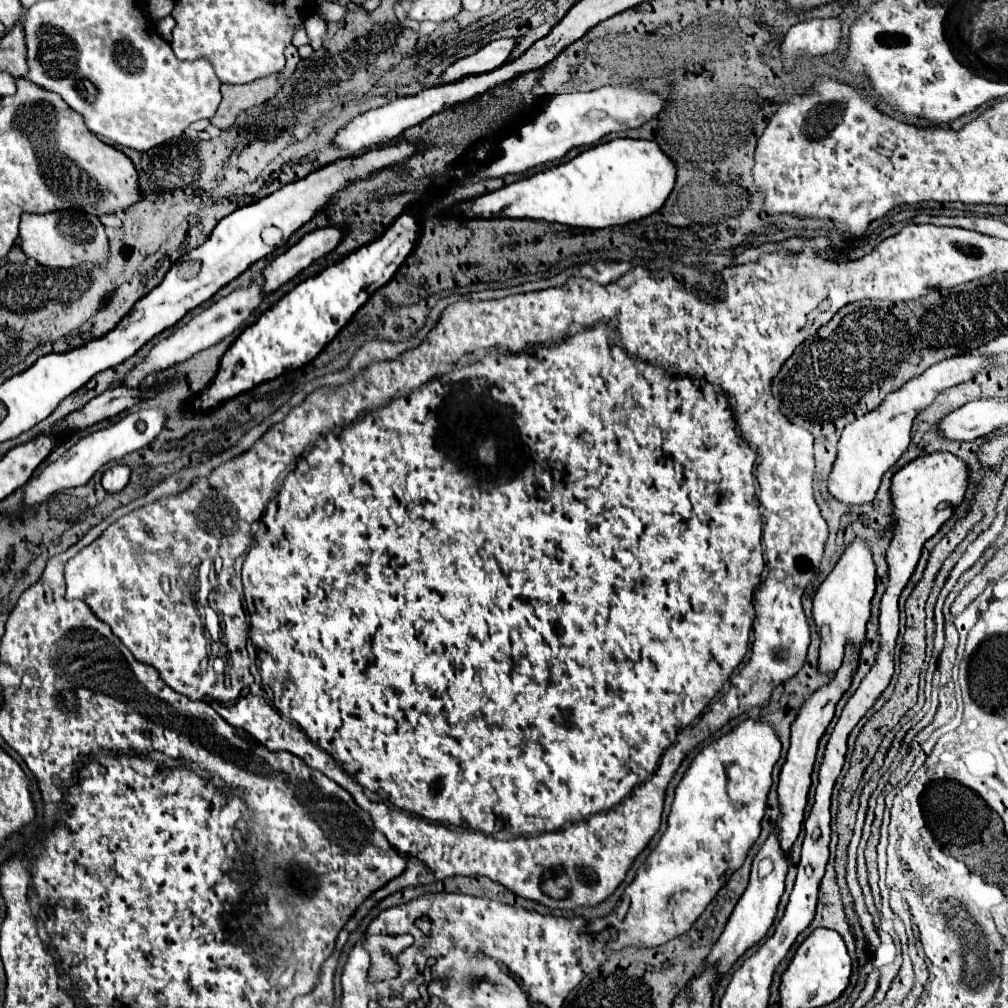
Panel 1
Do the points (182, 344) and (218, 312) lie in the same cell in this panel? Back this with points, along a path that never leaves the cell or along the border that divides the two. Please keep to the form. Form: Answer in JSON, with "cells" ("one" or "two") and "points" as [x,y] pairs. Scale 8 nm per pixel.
{"cells":"one","points":[[189,335]]}

